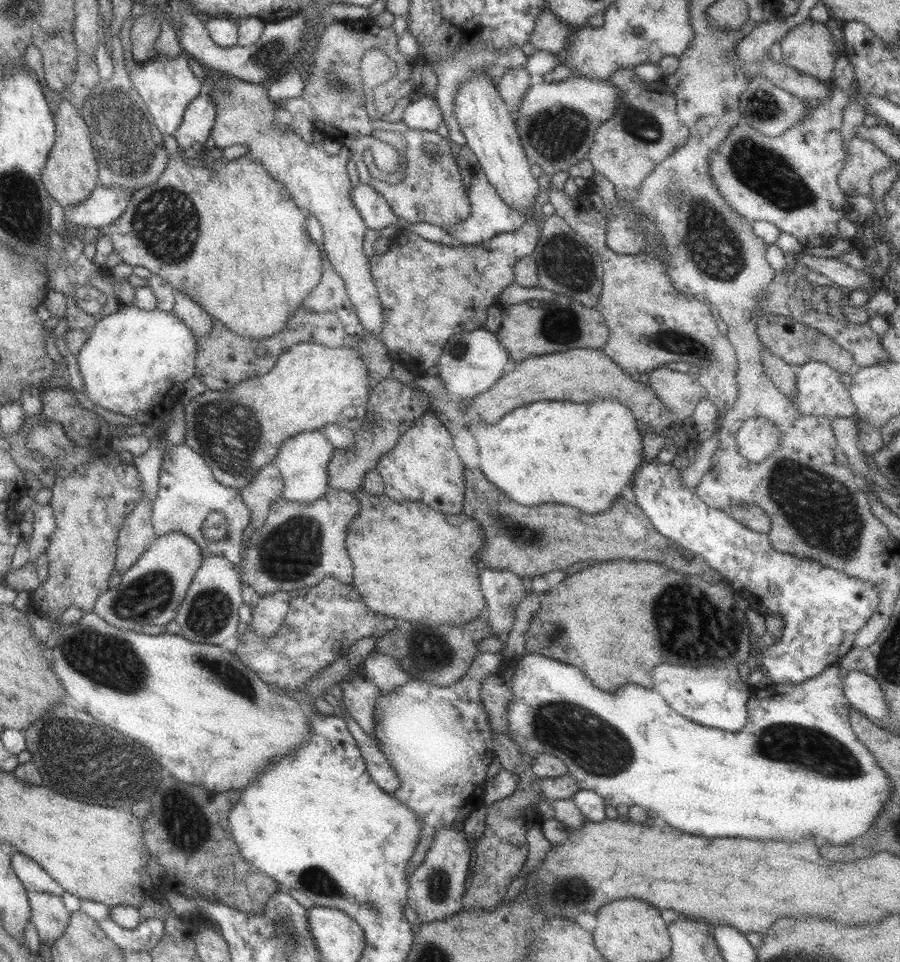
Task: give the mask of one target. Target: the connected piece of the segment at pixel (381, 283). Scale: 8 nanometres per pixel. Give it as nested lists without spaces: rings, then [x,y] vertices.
[[[529,217],[513,232],[498,234],[481,244],[456,247],[425,240],[412,232],[398,232],[387,252],[373,254],[370,259],[370,273],[383,311],[383,327],[378,338],[389,355],[403,366],[411,364],[413,368],[425,370],[434,366],[451,336],[484,329],[487,309],[499,304],[499,294],[514,282],[514,264],[532,253],[540,230],[539,222]]]

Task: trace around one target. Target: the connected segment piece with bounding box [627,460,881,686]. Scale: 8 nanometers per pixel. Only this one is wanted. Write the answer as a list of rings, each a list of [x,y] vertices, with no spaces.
[[[656,460],[645,461],[635,472],[629,499],[637,503],[644,515],[651,521],[653,528],[665,538],[699,556],[714,571],[719,572],[720,580],[729,584],[735,595],[748,602],[748,608],[765,615],[780,616],[783,630],[778,641],[764,650],[762,664],[768,683],[799,684],[817,676],[825,667],[837,664],[854,645],[855,633],[865,626],[867,619],[875,612],[879,591],[871,583],[853,578],[834,568],[825,567],[819,561],[796,557],[777,552],[771,548],[768,533],[760,533],[745,528],[726,511],[708,507],[693,489],[684,485],[680,475],[680,463],[661,464]]]

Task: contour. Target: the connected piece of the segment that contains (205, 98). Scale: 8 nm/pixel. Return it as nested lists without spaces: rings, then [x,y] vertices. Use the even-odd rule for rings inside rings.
[[[205,94],[197,95],[184,110],[181,124],[171,137],[183,152],[182,156],[189,156],[190,146],[199,142],[202,146],[209,138],[215,116],[215,105],[212,98]]]

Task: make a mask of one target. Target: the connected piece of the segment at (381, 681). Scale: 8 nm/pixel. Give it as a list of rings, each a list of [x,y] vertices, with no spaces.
[[[371,652],[362,663],[365,678],[375,684],[381,693],[401,686],[409,679],[408,674],[392,656]]]

